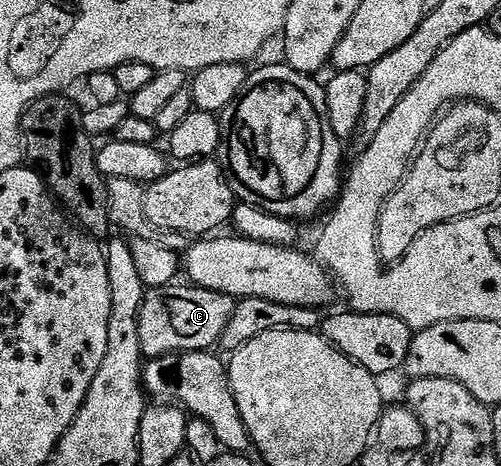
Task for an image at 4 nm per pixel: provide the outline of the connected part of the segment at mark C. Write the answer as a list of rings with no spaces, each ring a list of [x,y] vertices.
[[[194,285],[179,286],[144,290],[143,304],[139,310],[139,333],[141,349],[147,359],[214,348],[214,343],[216,346],[223,338],[225,325],[229,325],[229,317],[233,317],[236,300],[231,296]]]

